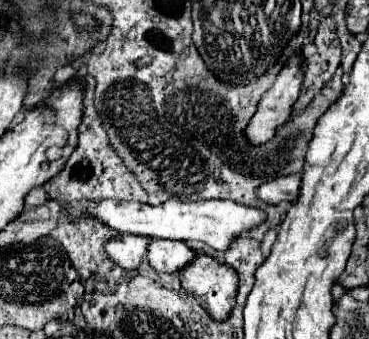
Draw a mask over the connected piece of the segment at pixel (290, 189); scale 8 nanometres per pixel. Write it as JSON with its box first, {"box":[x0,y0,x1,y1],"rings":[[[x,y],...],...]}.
{"box":[258,173,302,203],"rings":[[[294,173],[294,175],[286,175],[286,177],[278,177],[274,181],[264,183],[262,187],[258,187],[258,197],[266,203],[294,203],[298,199],[298,191],[300,191],[300,183],[302,183],[302,175]]]}

